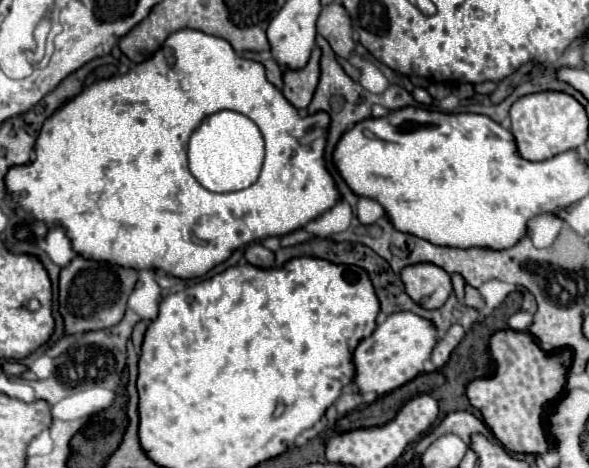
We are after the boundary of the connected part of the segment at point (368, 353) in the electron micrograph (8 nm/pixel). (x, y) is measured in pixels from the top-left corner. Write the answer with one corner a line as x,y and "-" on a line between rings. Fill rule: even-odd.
392,313
376,331
362,339
356,347
356,379
360,393
390,393
404,383
412,381
424,371
424,363
430,359
434,345
438,343
438,329
430,319
418,317
416,313

